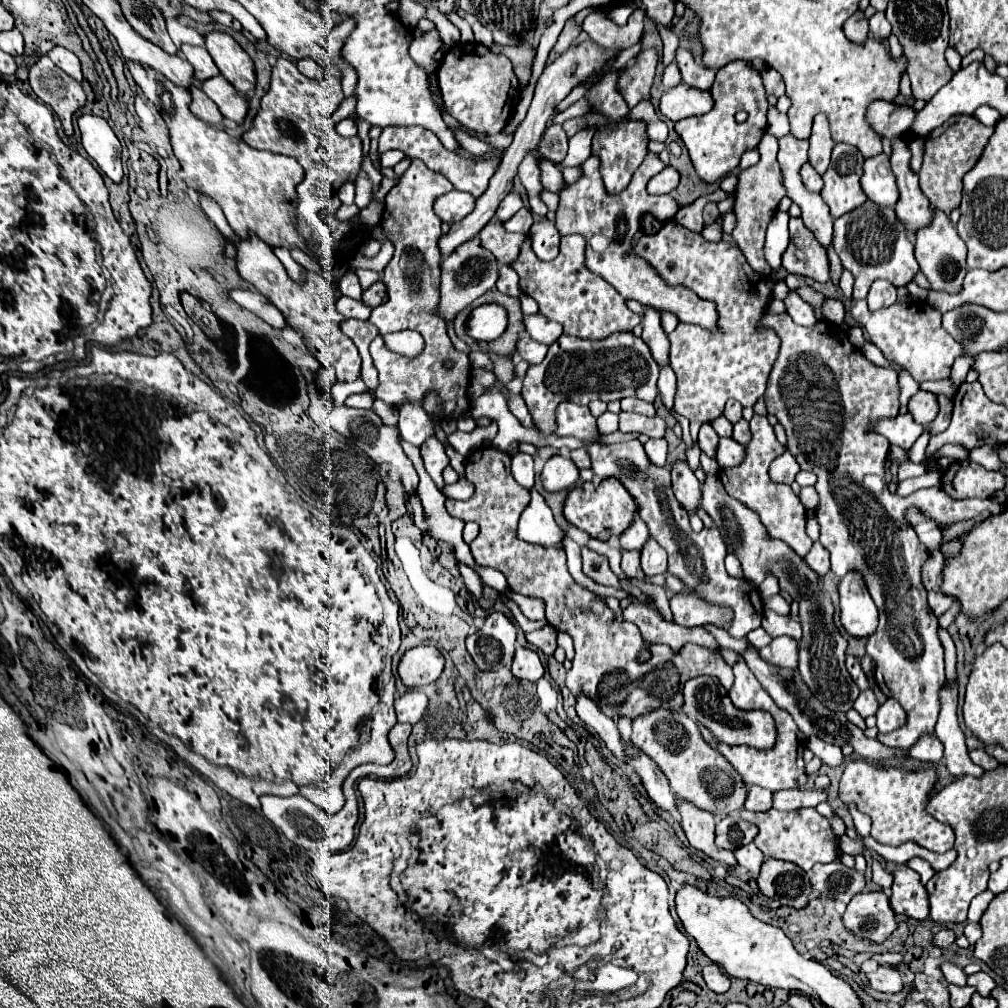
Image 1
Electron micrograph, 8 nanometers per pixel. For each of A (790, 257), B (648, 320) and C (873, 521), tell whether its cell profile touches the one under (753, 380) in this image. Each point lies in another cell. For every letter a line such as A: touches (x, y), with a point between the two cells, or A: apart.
A: apart
B: touches (669, 348)
C: touches (778, 348)

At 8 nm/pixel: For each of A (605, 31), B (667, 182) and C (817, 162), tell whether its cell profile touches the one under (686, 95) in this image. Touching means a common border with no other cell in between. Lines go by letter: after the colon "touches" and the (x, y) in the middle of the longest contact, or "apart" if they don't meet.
A: apart
B: apart
C: apart

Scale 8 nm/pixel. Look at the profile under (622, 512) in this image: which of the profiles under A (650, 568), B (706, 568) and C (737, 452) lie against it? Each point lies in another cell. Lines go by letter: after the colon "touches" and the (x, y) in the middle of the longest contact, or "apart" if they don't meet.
A: apart
B: touches (626, 491)
C: apart

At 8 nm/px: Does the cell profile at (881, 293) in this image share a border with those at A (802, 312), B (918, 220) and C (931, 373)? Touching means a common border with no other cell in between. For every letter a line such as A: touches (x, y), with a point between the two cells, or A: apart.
A: apart
B: apart
C: touches (883, 307)

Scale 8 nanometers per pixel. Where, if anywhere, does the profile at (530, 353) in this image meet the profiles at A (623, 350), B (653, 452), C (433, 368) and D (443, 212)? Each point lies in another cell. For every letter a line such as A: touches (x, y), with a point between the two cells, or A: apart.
A: touches (543, 359)
B: apart
C: apart
D: apart

